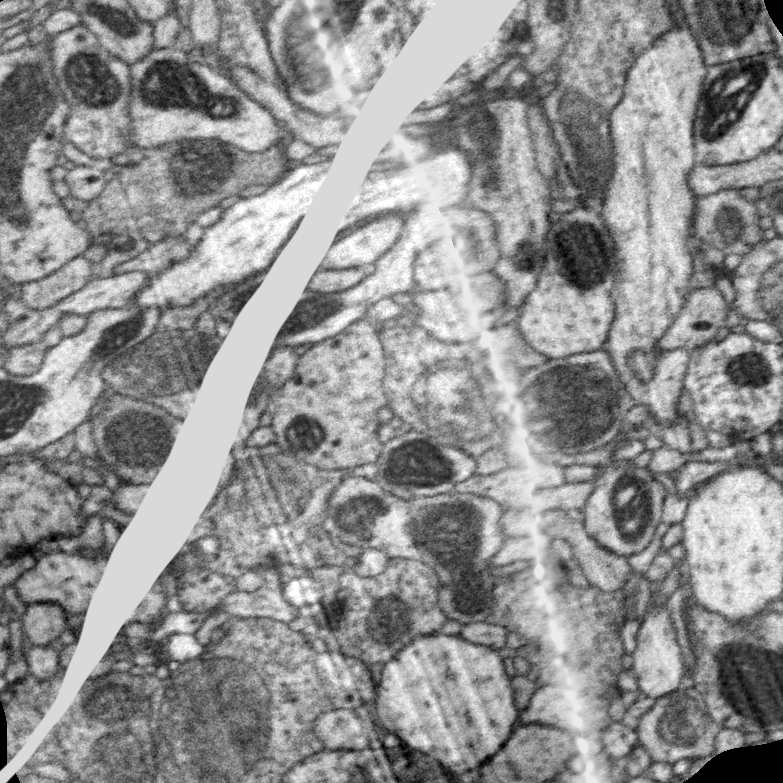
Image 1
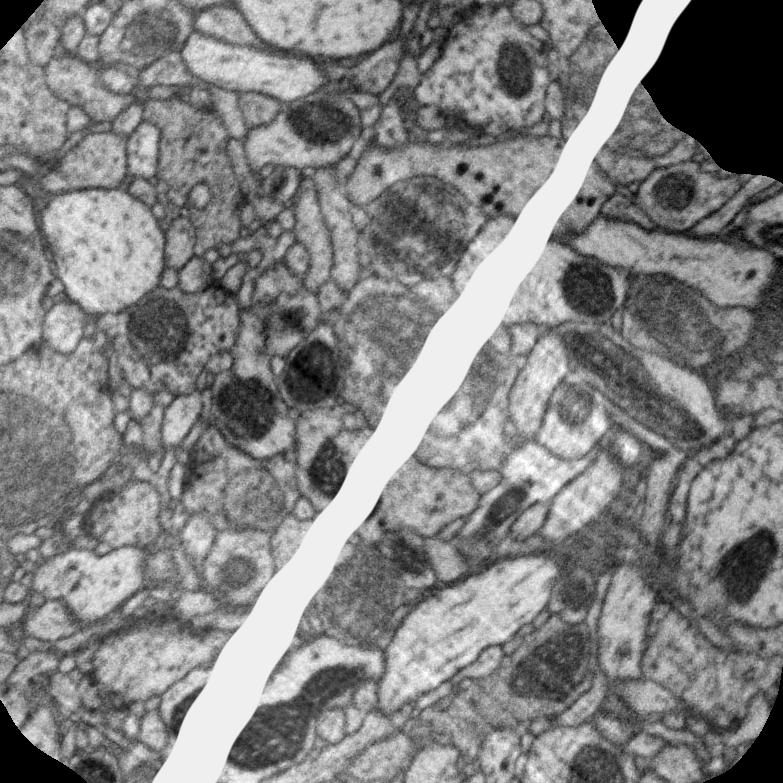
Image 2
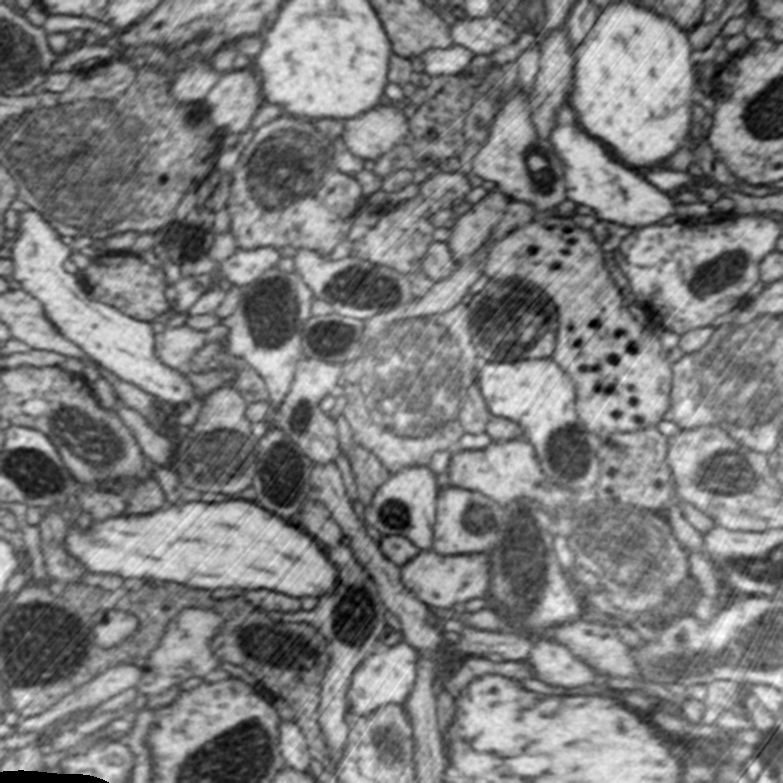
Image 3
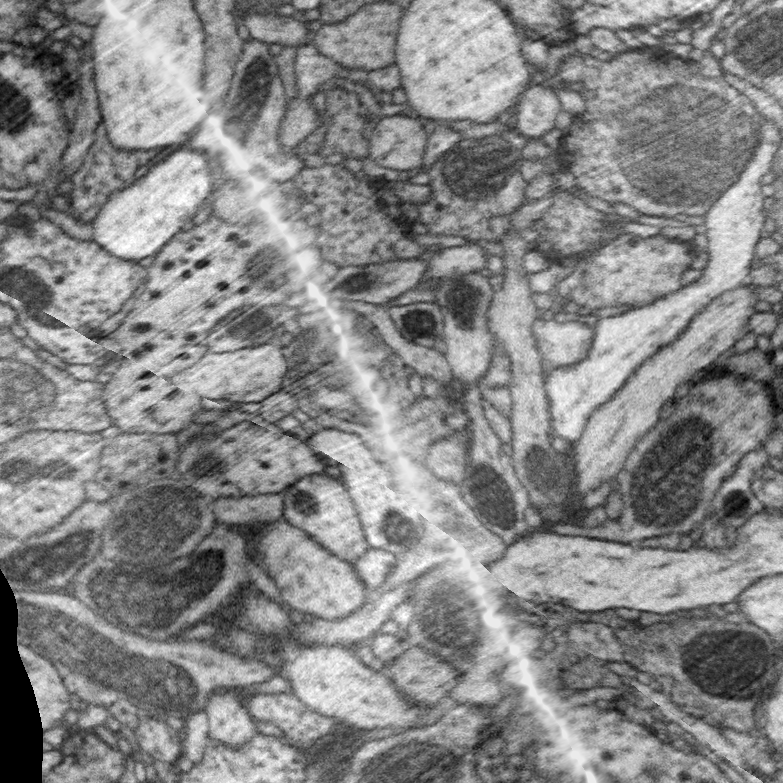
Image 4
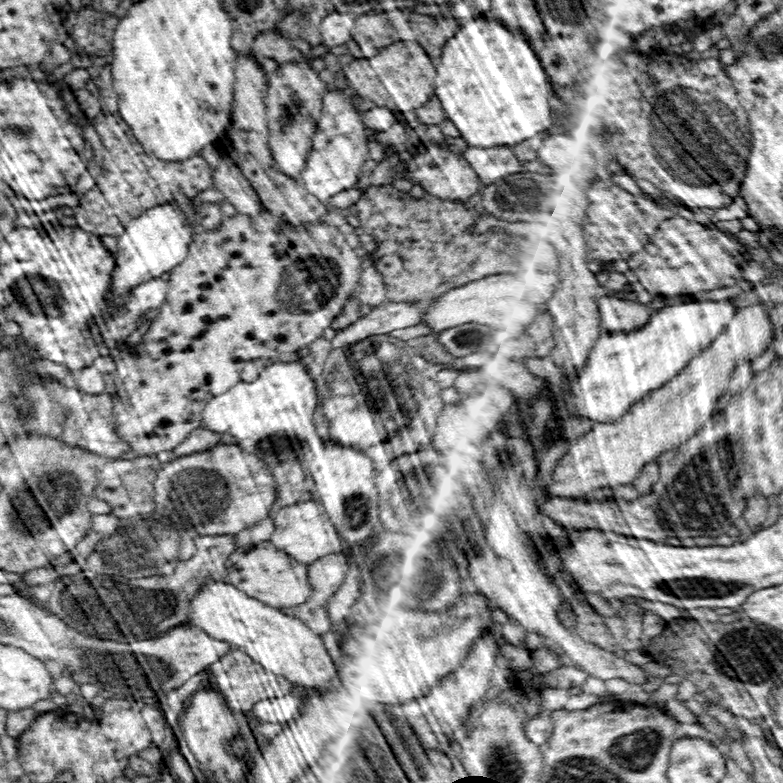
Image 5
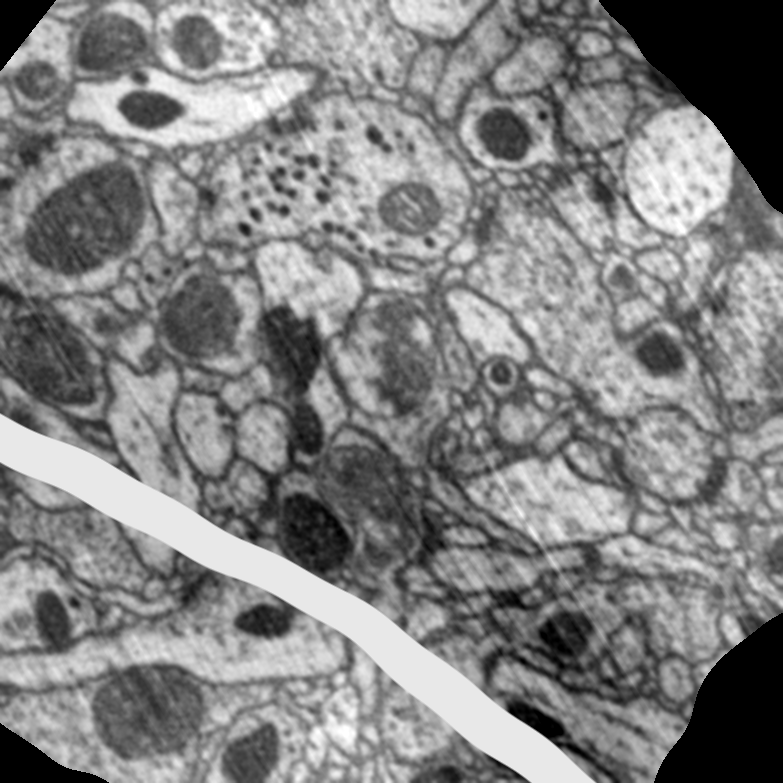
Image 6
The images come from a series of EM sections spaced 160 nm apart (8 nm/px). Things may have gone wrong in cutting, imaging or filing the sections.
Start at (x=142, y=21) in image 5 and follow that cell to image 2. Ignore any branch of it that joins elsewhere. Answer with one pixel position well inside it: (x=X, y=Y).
(x=301, y=0)

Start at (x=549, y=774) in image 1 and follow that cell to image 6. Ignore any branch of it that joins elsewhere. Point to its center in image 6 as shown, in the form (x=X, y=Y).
(x=593, y=117)

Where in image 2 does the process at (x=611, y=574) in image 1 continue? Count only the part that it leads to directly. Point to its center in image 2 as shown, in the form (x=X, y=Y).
(x=259, y=110)

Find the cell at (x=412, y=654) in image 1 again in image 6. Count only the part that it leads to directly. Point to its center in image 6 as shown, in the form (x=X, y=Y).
(x=679, y=169)

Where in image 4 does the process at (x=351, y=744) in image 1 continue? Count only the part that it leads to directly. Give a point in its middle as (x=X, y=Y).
(x=534, y=115)

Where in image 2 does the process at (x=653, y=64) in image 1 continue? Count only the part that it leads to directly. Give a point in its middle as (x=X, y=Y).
(x=730, y=275)

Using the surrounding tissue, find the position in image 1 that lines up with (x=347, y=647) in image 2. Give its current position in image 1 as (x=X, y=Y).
(x=115, y=367)

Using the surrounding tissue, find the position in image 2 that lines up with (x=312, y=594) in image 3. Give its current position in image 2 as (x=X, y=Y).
(x=518, y=617)

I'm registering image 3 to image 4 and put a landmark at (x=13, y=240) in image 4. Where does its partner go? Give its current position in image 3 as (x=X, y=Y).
(x=750, y=220)

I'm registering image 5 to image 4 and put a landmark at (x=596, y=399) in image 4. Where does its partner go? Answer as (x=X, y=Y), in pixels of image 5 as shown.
(x=648, y=378)

